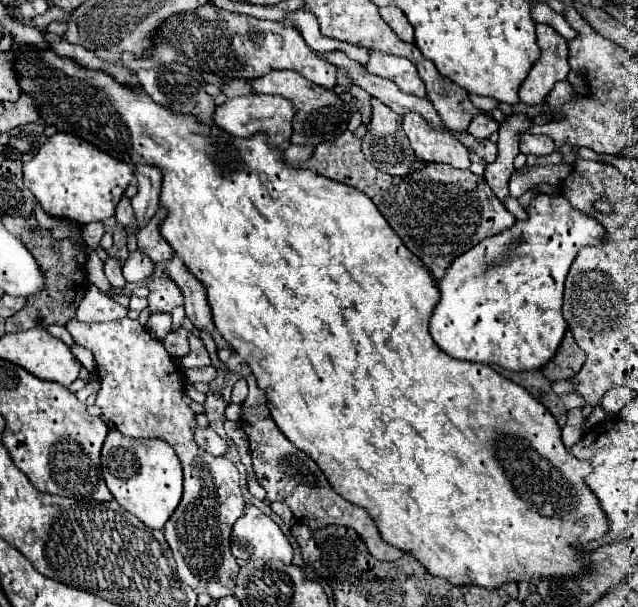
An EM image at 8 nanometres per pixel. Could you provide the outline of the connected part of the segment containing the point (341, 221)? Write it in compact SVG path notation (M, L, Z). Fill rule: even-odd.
M52 49L18 51L16 73L22 91L32 93L46 125L56 125L58 131L78 135L120 161L148 163L162 169L164 179L160 205L168 211L162 223L162 235L190 269L190 273L204 285L216 329L250 365L258 387L266 391L270 405L268 409L278 429L324 471L336 493L368 511L386 543L398 547L400 551L412 553L426 567L426 571L444 577L452 585L498 589L506 583L540 581L546 577L574 577L574 573L582 573L582 551L578 551L578 545L586 545L586 541L604 537L606 529L610 529L606 525L606 517L602 517L602 509L598 509L598 501L594 501L594 493L590 493L584 483L586 473L590 473L590 463L572 457L560 439L560 427L554 415L524 387L502 377L488 365L452 359L434 343L428 323L434 307L440 301L438 283L434 277L430 277L430 271L422 265L422 261L418 261L418 257L406 249L390 225L386 225L386 219L370 197L358 193L358 189L350 185L330 181L310 169L286 167L286 163L280 159L282 153L278 149L270 149L264 135L236 139L218 127L206 127L198 123L192 115L172 115L154 103L144 91L134 93L130 87L118 85L110 75L84 69L76 61L58 57Z

